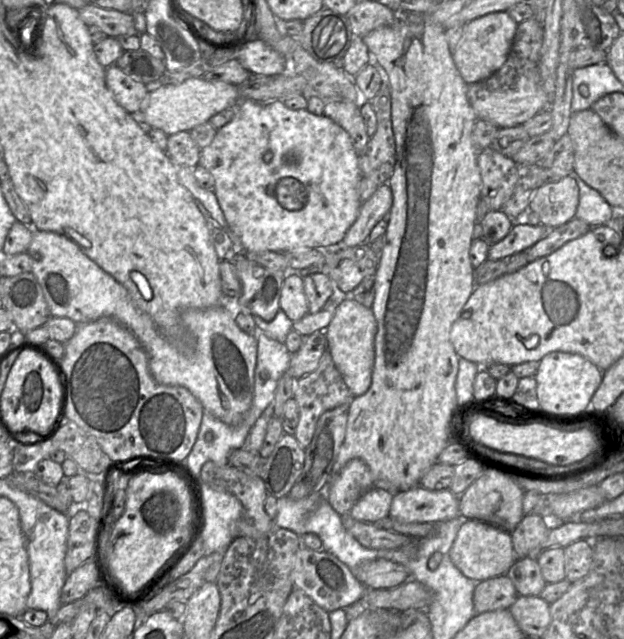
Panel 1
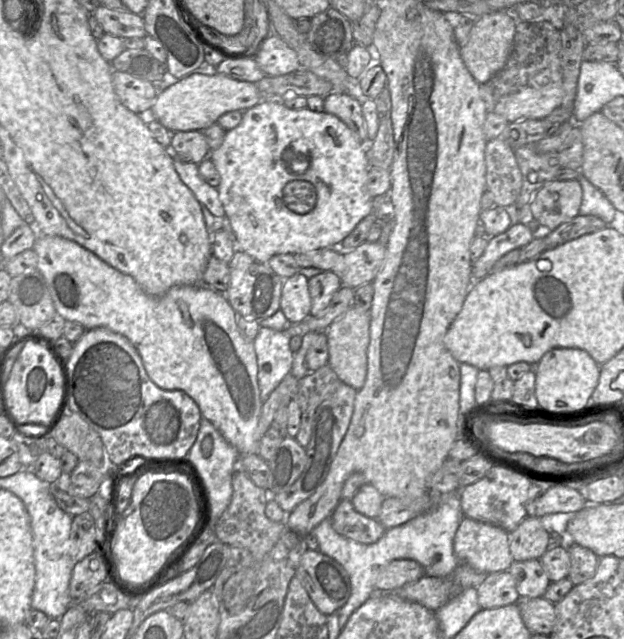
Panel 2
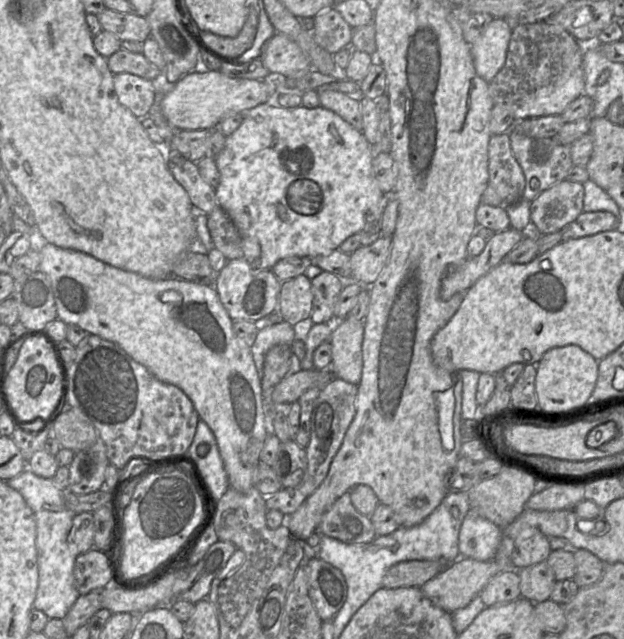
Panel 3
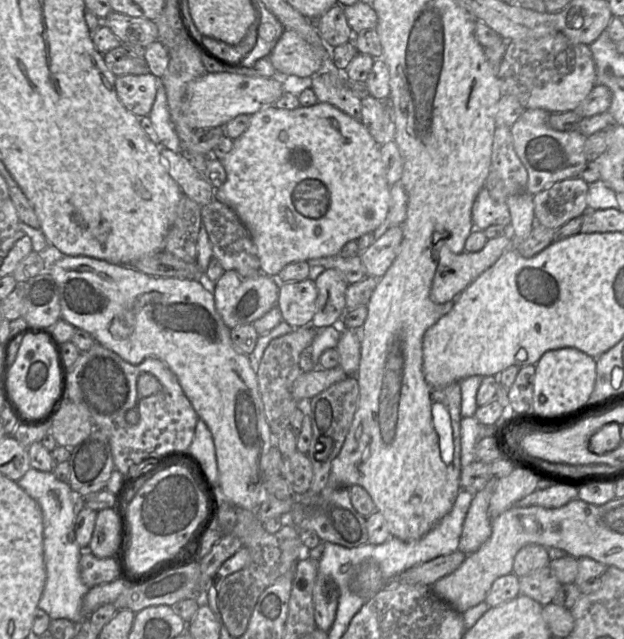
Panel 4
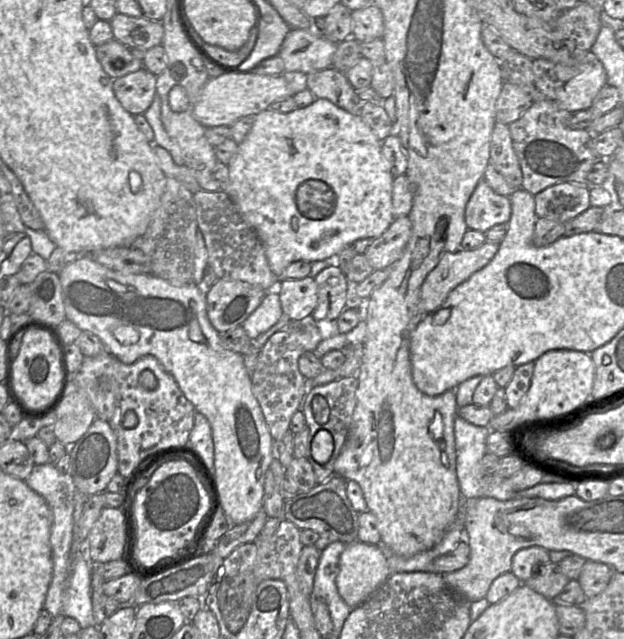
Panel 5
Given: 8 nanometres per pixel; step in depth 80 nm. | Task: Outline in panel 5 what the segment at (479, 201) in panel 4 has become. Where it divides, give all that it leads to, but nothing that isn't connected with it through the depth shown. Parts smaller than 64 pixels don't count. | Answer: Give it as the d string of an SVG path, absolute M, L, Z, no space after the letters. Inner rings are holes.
M482 179L466 205L465 222L468 229L485 233L498 224L508 223L511 214L510 198L497 194Z

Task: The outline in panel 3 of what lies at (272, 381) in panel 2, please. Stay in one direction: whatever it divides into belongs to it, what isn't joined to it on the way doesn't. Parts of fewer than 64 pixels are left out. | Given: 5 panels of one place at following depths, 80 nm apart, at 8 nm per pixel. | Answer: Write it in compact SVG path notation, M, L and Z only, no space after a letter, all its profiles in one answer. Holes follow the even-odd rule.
M278 309L256 321L256 323L258 323L259 330L251 347L251 352L256 369L261 377L264 358L268 350L277 344L292 345L295 335L293 326L283 321Z

